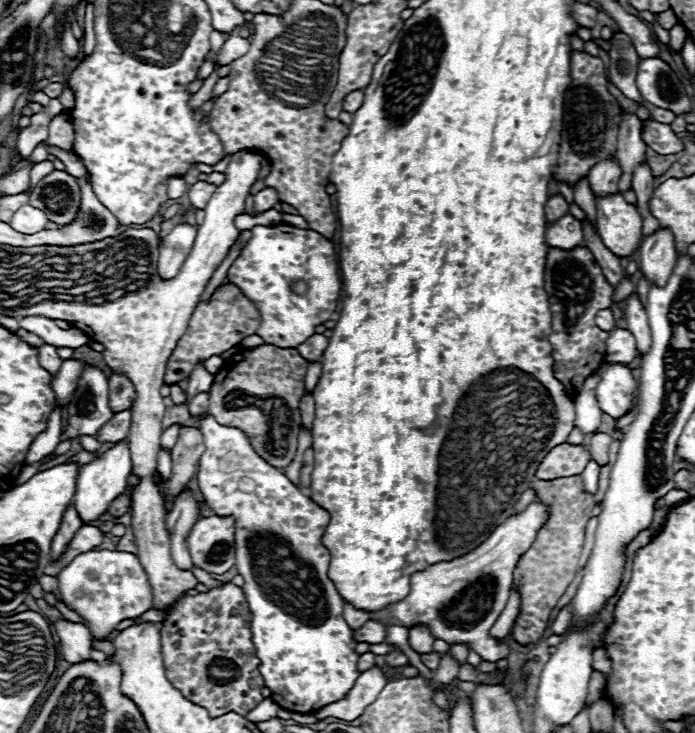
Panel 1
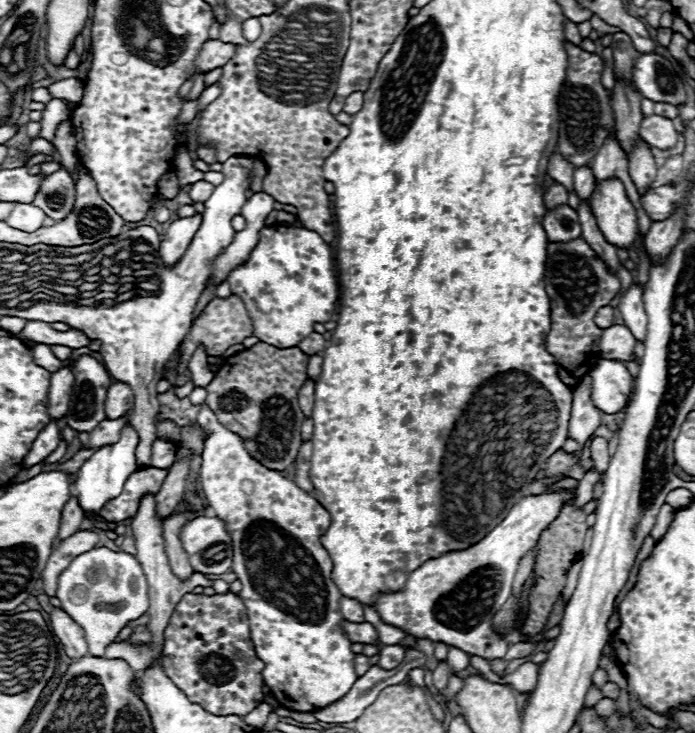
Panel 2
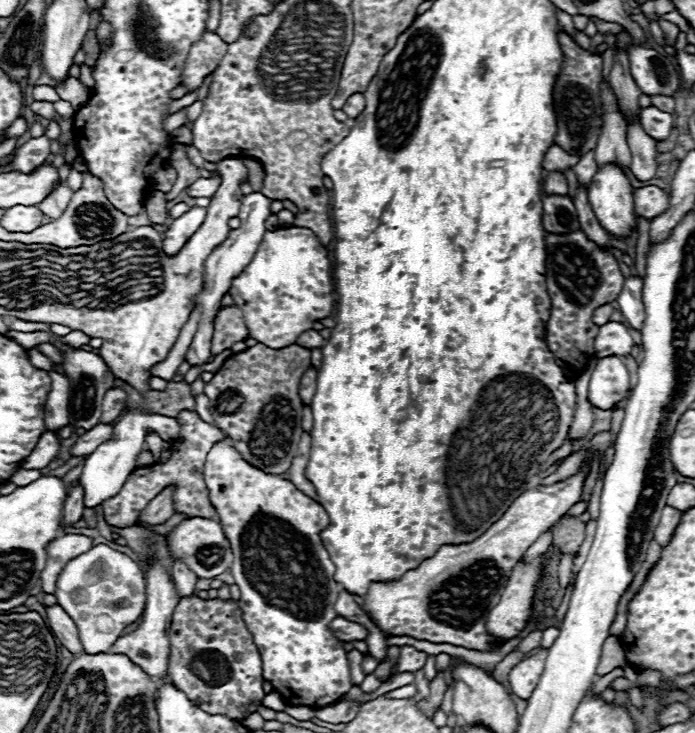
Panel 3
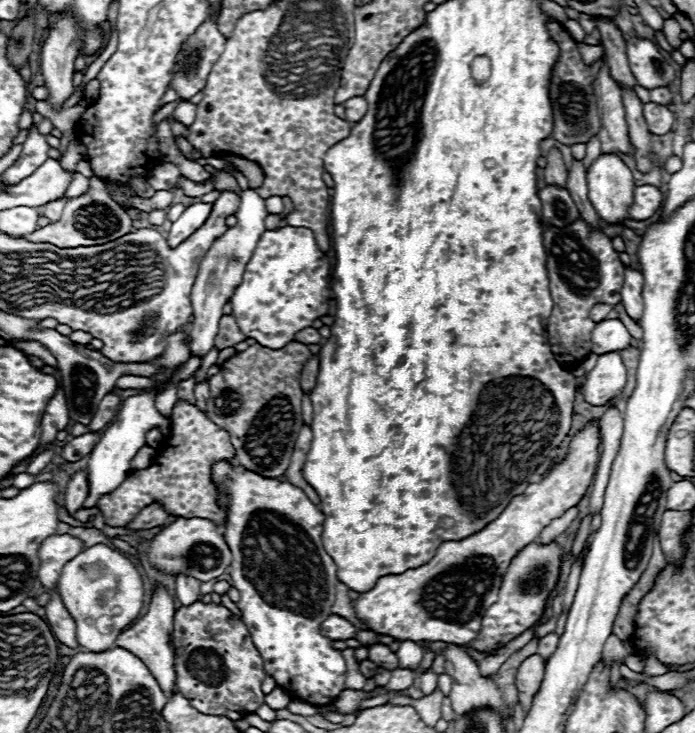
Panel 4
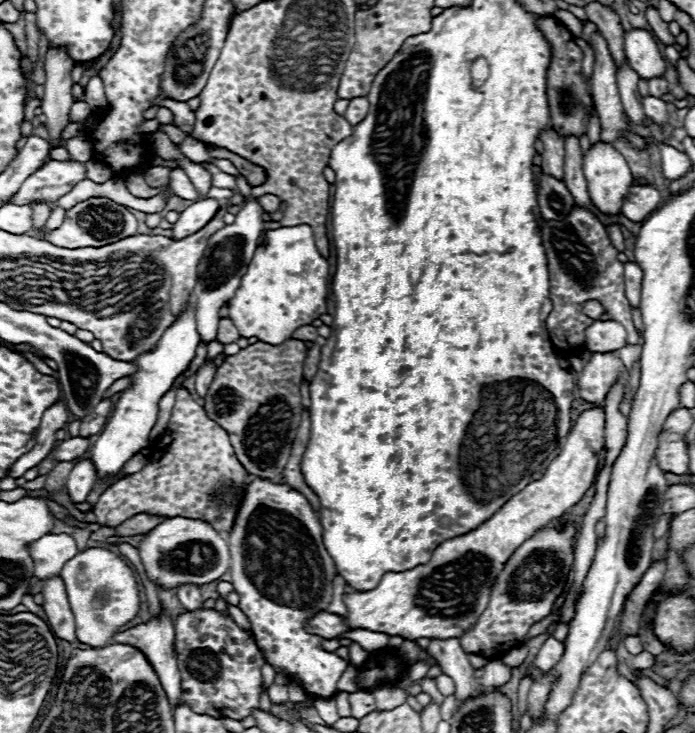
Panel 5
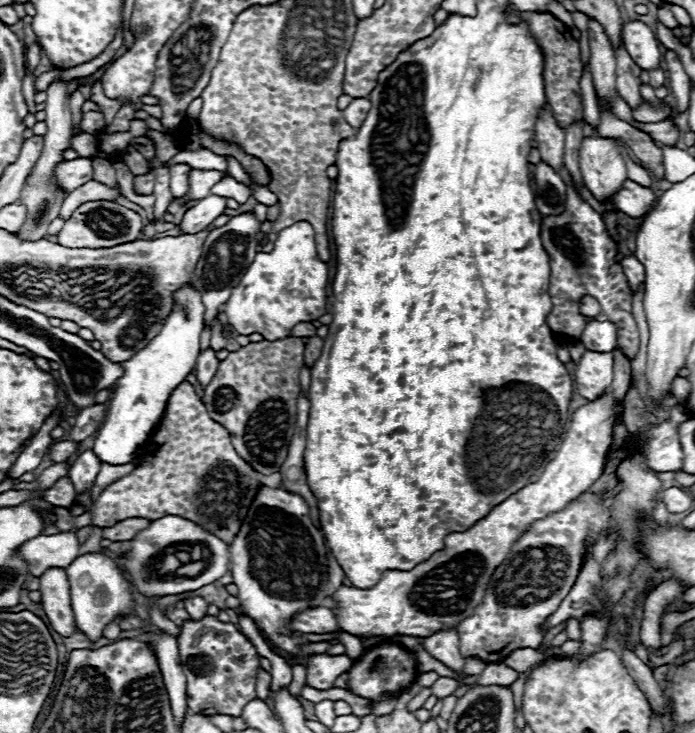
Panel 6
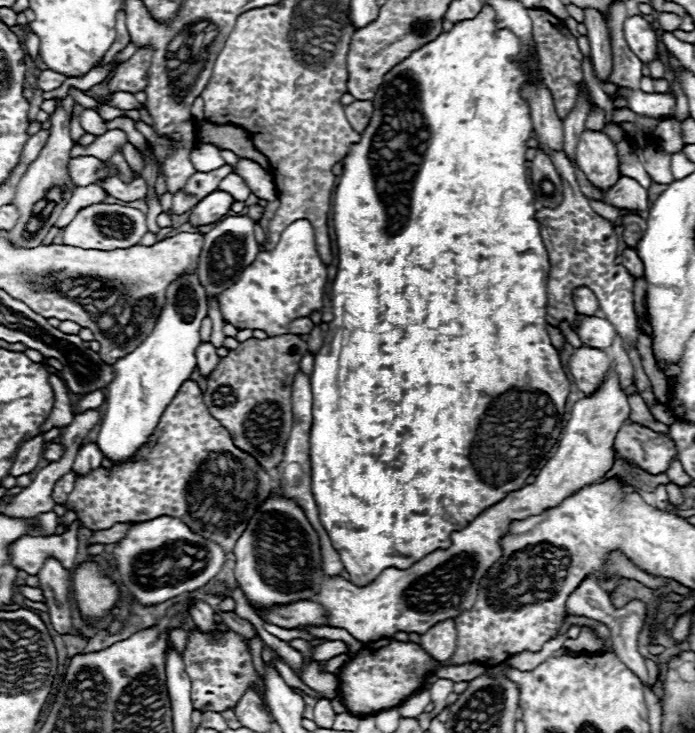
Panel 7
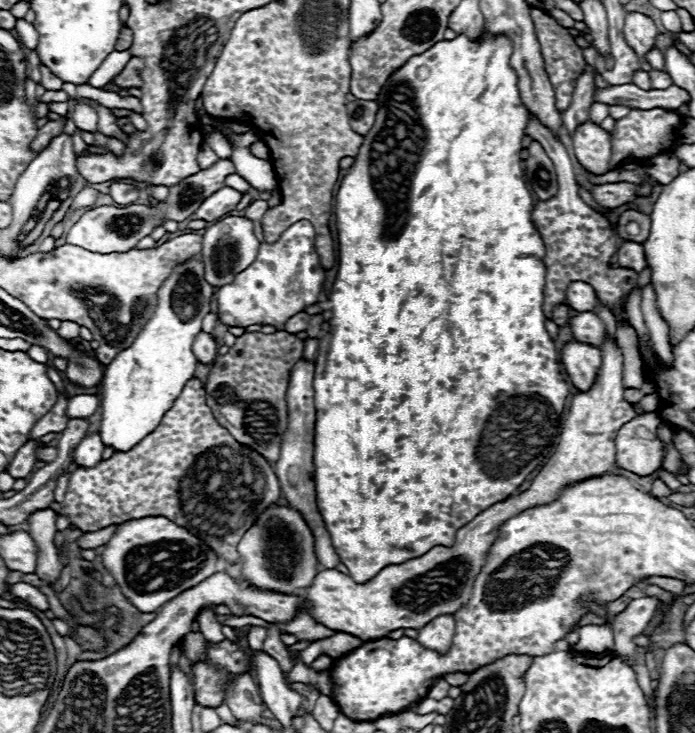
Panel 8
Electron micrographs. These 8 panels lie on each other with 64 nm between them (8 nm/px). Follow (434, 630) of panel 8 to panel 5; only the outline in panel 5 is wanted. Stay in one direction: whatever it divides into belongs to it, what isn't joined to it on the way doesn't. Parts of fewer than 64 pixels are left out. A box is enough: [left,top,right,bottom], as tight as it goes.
[428,638,488,704]

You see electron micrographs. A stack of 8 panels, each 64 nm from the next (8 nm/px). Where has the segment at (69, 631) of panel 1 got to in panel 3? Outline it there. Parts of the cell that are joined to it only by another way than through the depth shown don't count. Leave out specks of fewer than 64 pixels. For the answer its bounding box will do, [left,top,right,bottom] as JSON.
[46,604,84,654]

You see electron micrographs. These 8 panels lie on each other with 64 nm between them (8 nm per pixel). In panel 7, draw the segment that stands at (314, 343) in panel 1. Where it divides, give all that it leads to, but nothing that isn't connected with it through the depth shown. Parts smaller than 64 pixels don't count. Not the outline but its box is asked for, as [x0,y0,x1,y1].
[288,316,312,334]

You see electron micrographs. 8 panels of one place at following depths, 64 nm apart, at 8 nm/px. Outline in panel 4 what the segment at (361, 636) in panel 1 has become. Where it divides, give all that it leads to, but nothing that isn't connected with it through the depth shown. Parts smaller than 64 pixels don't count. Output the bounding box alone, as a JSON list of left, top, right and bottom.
[320,614,356,640]

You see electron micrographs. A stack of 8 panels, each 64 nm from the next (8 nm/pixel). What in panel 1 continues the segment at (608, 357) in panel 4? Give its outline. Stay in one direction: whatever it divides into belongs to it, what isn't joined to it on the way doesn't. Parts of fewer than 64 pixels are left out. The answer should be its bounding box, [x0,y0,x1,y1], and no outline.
[596,362,638,418]

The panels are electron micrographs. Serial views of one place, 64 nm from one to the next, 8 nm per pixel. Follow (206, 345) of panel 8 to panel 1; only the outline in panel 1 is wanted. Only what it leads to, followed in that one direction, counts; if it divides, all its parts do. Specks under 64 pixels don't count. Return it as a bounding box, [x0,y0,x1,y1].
[196,414,360,714]

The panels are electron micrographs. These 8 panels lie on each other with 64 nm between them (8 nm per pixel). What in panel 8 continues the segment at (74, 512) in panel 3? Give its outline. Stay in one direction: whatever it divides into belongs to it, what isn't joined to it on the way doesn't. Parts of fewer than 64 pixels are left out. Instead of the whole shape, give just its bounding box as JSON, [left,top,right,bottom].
[74,432,104,468]

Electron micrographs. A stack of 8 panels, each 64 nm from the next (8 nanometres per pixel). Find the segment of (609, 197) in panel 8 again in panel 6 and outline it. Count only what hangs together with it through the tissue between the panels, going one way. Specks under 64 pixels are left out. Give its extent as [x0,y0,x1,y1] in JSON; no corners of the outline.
[612,180,656,218]

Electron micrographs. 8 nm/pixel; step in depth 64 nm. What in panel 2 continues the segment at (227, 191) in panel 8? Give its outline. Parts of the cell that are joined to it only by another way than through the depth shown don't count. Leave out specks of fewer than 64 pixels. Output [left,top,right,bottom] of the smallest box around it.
[160,214,202,266]

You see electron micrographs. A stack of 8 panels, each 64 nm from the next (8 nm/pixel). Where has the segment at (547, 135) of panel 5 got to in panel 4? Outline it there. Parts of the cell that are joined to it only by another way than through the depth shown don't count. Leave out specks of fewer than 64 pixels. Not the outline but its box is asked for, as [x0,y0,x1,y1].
[542,146,566,184]

